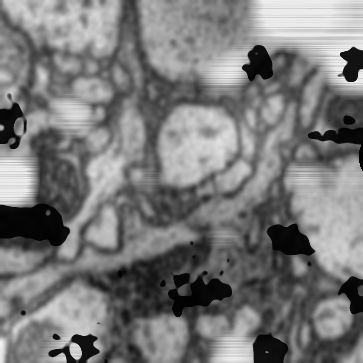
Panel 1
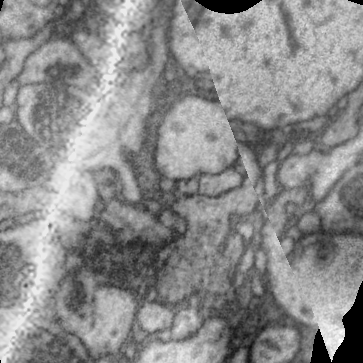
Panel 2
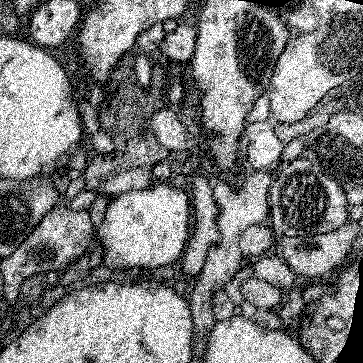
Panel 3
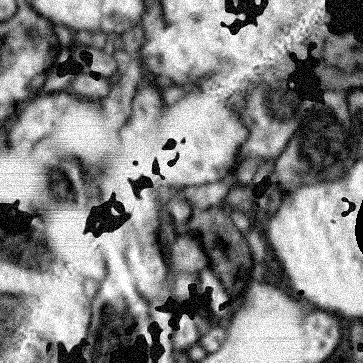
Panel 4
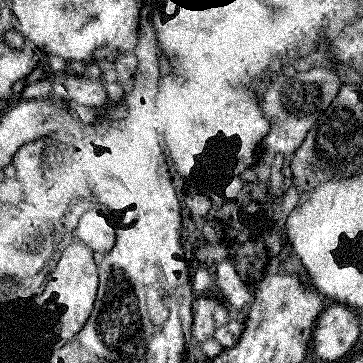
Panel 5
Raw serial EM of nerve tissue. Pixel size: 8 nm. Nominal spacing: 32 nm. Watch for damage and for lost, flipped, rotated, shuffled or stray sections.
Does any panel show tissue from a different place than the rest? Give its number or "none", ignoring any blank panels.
none

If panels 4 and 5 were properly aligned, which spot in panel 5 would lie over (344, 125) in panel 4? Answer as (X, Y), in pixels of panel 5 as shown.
(362, 120)

